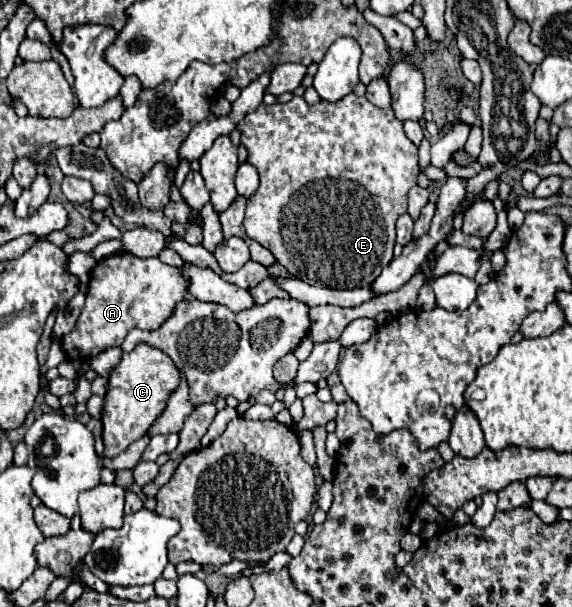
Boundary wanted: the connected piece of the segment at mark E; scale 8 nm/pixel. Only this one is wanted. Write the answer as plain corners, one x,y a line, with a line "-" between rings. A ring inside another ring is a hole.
353,92
341,98
339,102
325,102
321,100
319,104
309,106
301,96
293,96
291,102
287,104
261,104
255,112
249,112
243,116
243,120
237,124
237,130
241,132
241,144
249,150
247,162
253,164
259,170
261,176
261,186
259,190
247,198
247,212
245,212
245,228
247,236
251,240
257,240
265,248
273,252
277,262
281,262
291,276
299,276
301,280
315,284
315,286
327,286
327,288
339,288
339,290
351,290
351,288
361,288
369,286
383,268
383,256
385,264
391,262
393,258
393,246
395,246
395,222
401,214
407,212
407,192
417,186
417,176
419,176
419,166
417,166
417,146
405,136
403,132
403,122
395,118
393,108
377,108
373,106
367,98
359,98

